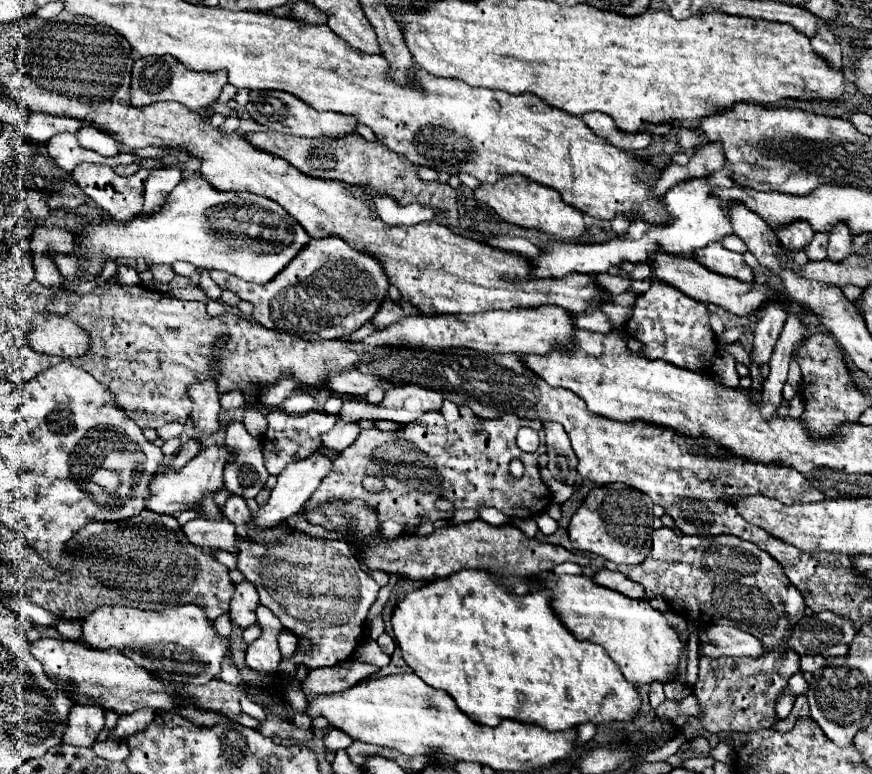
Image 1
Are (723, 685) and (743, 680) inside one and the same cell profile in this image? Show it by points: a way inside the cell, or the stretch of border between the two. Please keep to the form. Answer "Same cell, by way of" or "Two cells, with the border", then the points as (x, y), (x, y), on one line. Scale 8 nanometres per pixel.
Same cell, by way of (732, 683)

